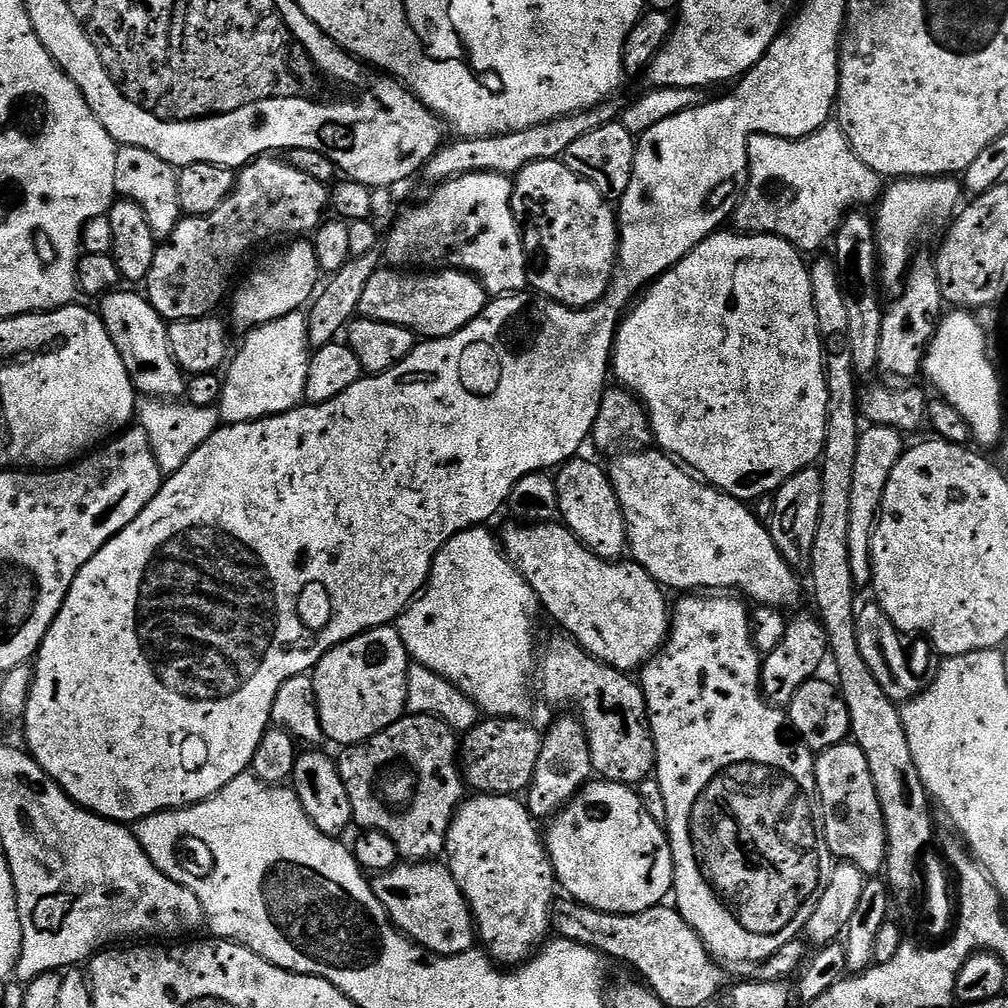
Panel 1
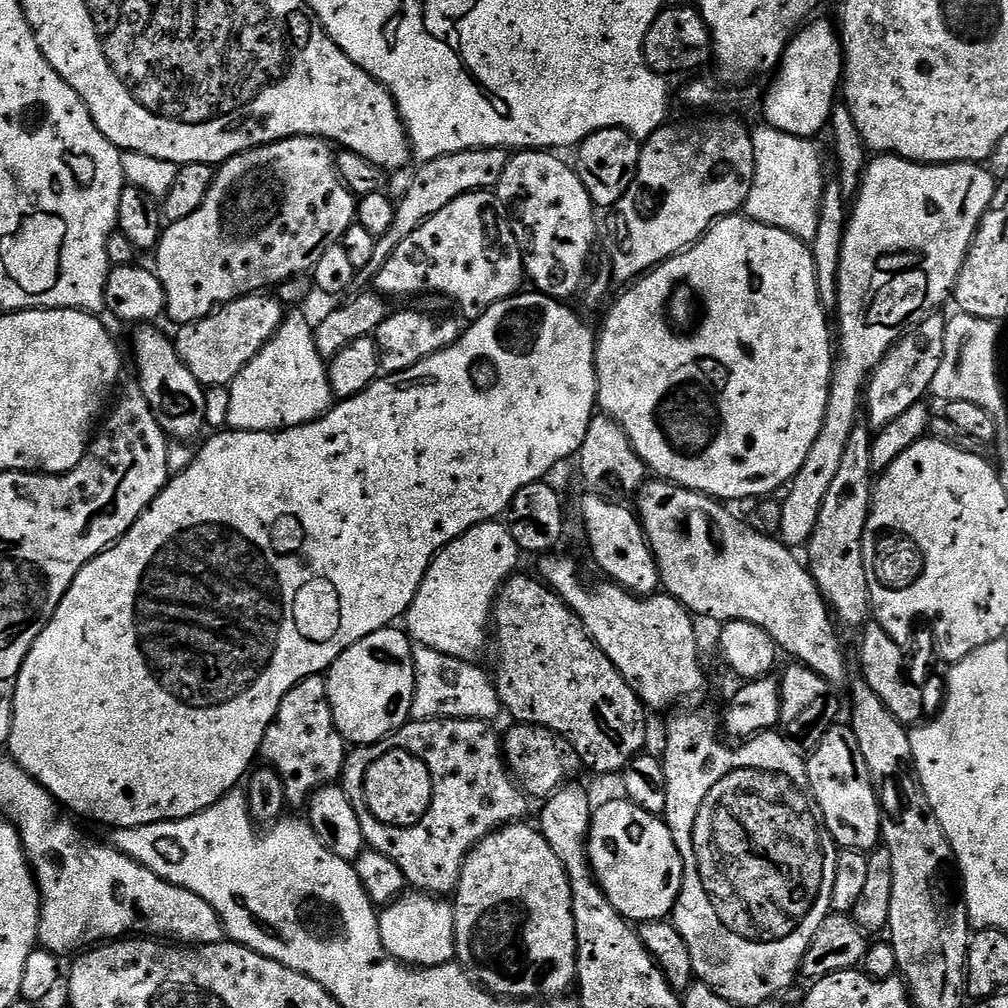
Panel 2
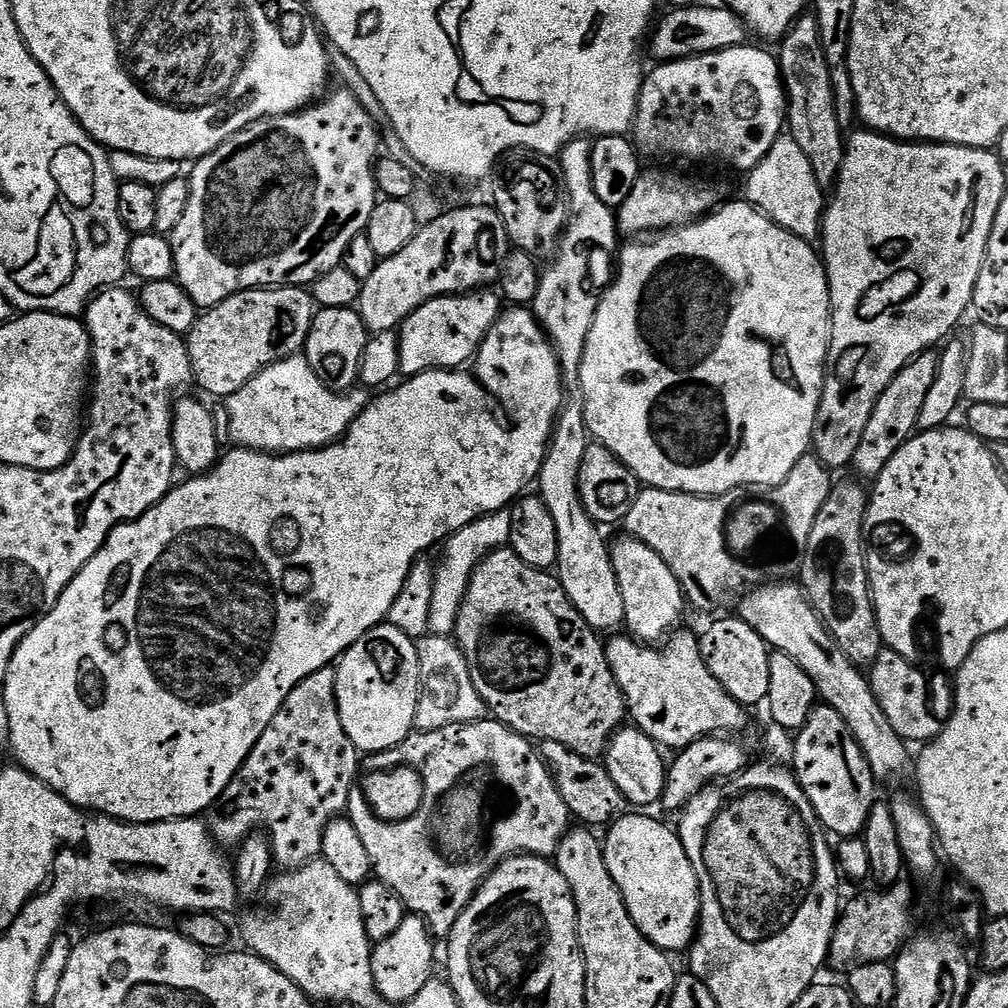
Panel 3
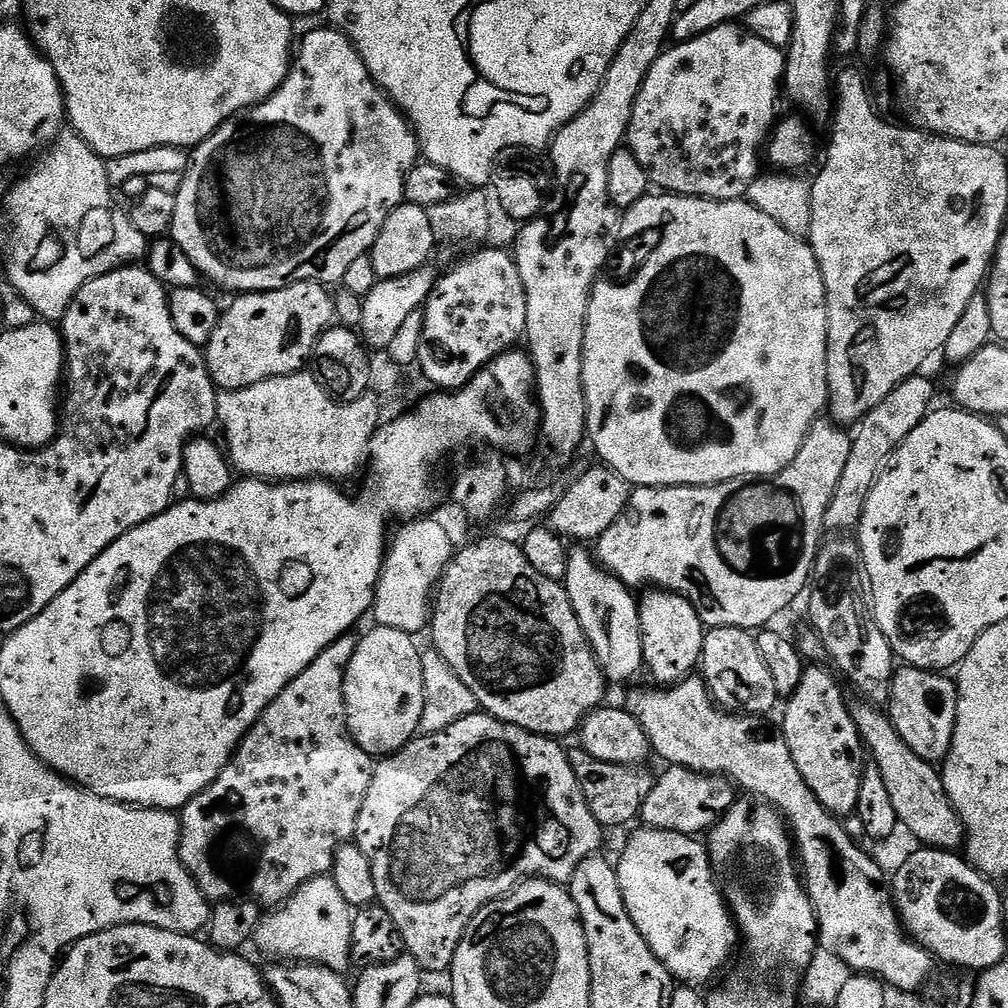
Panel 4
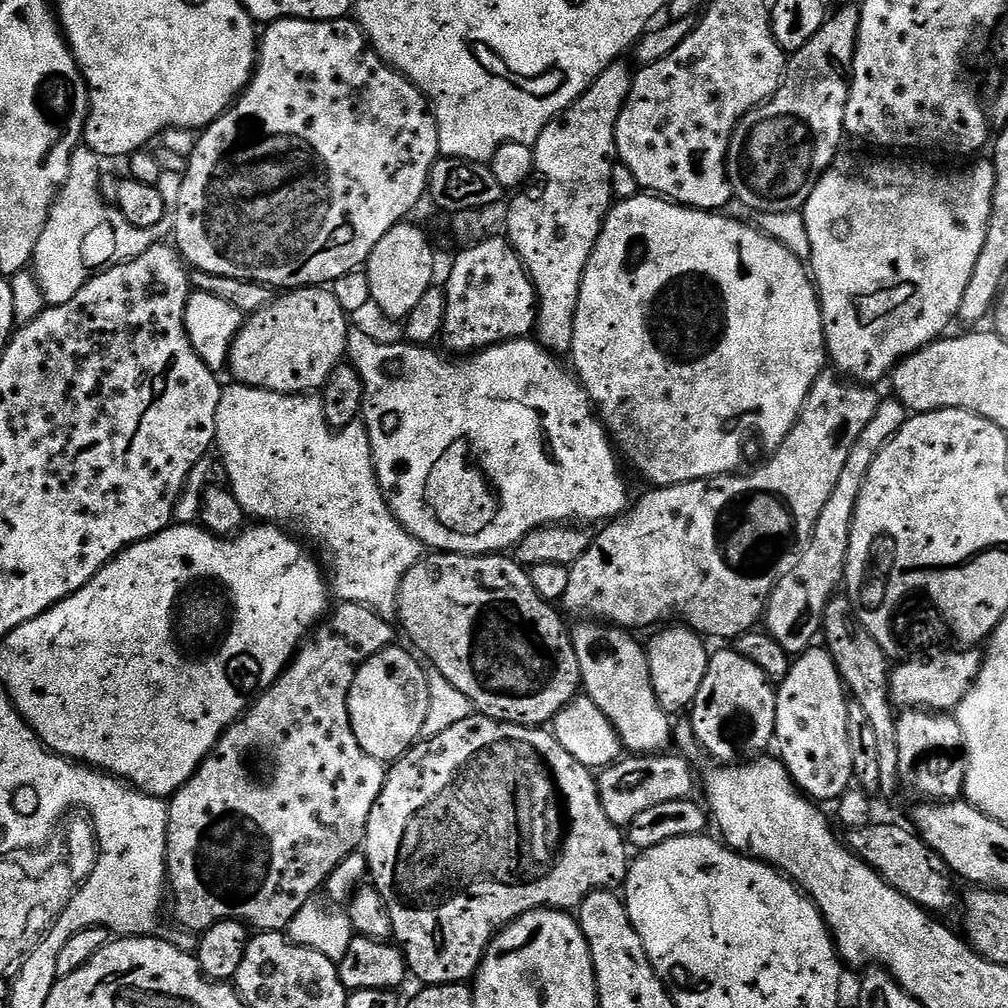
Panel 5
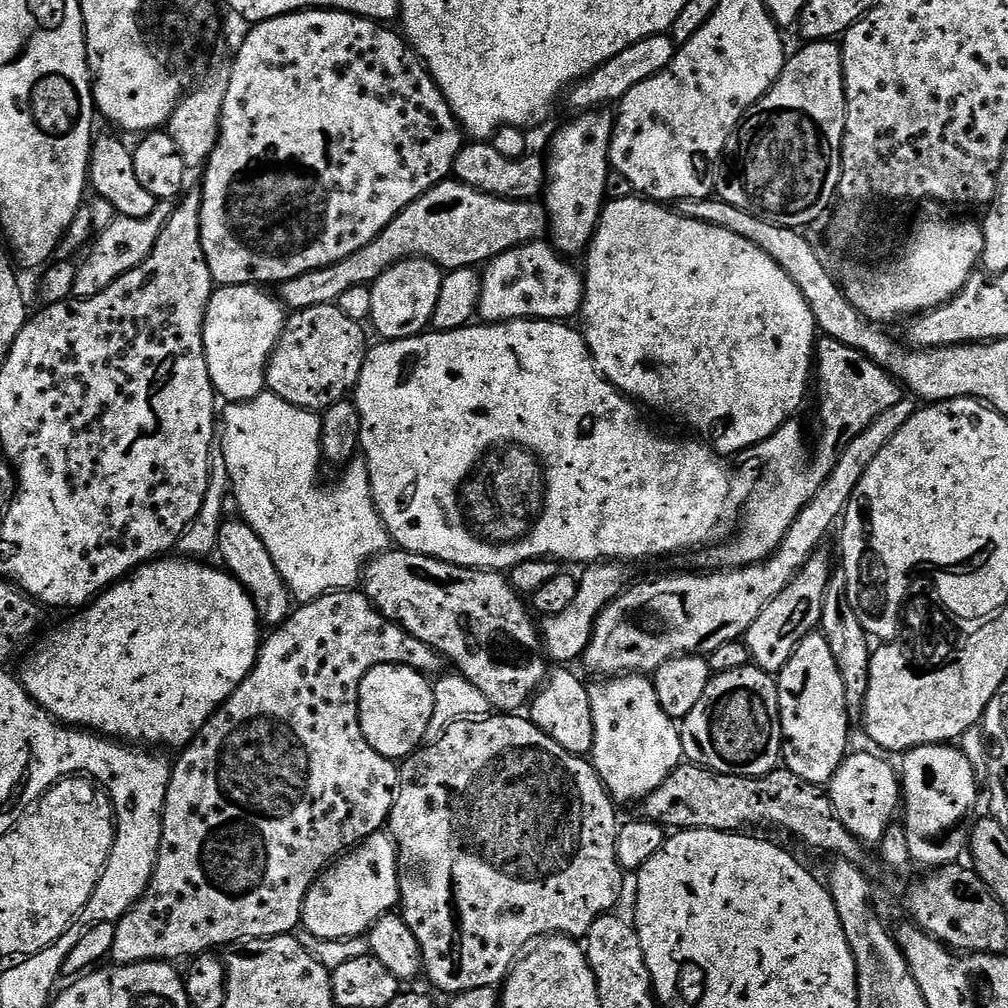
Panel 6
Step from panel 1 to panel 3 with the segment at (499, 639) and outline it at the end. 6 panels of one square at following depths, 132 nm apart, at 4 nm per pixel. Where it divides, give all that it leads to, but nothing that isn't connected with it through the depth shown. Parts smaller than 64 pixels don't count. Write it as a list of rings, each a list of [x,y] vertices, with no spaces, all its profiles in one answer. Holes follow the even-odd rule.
[[[511,511],[492,512],[488,516],[462,526],[462,530],[458,530],[444,541],[442,545],[444,553],[441,554],[440,561],[435,561],[434,564],[434,599],[430,602],[430,626],[428,627],[431,635],[452,636],[455,633],[458,610],[462,606],[474,570],[489,554],[508,544],[511,525]]]

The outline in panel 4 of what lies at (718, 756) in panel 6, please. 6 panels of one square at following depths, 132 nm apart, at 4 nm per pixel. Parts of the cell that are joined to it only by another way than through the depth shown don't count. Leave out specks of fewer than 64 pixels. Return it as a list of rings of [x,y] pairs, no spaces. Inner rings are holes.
[[[709,628],[704,633],[704,655],[702,657],[702,679],[709,692],[712,693],[712,699],[725,712],[733,714],[743,714],[753,718],[763,717],[763,712],[768,712],[778,703],[778,697],[774,690],[774,682],[770,679],[770,670],[766,670],[766,662],[762,662],[762,654],[758,654],[758,646],[756,645],[756,637],[749,629],[746,628]]]

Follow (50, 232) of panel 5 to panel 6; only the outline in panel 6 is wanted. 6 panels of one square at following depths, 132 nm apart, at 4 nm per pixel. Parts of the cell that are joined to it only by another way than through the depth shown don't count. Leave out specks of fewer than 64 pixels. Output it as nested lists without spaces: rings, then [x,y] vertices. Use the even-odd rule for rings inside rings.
[[[160,200],[146,218],[137,220],[117,218],[108,228],[101,231],[96,236],[98,238],[96,245],[92,248],[92,253],[84,261],[79,261],[76,269],[75,295],[83,298],[98,294],[110,287],[119,276],[139,266],[154,250],[166,222],[172,217],[174,208],[173,201]]]

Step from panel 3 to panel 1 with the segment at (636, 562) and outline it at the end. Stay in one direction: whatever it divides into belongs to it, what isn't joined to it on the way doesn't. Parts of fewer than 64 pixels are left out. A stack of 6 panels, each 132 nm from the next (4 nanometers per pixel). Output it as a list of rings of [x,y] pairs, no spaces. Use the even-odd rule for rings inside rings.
[[[573,458],[561,464],[555,473],[556,493],[560,507],[559,519],[565,528],[576,535],[577,540],[589,548],[595,556],[613,562],[619,561],[628,548],[628,531],[624,525],[624,515],[612,485],[611,475],[604,472],[592,460]]]

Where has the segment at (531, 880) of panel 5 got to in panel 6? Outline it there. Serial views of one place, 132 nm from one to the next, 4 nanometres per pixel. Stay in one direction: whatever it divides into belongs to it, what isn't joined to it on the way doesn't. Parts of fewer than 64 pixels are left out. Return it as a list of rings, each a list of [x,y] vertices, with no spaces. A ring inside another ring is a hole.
[[[489,714],[479,720],[459,720],[436,740],[417,748],[399,765],[400,788],[396,792],[396,801],[387,823],[391,837],[396,841],[396,850],[402,865],[398,912],[403,916],[406,926],[410,926],[414,938],[418,938],[418,946],[424,959],[423,975],[428,975],[433,986],[441,988],[447,994],[503,985],[521,953],[543,937],[553,934],[573,938],[587,937],[590,926],[594,926],[599,916],[609,915],[624,892],[626,873],[616,857],[618,808],[600,781],[600,775],[585,757],[562,750],[562,746],[558,746],[554,738],[538,730],[531,719],[524,717],[523,720],[522,717],[520,714]]]

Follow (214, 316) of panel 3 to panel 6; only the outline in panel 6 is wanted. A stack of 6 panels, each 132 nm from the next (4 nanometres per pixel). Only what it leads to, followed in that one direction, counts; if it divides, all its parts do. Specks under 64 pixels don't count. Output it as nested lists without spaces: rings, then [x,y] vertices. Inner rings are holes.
[[[335,304],[310,306],[310,310],[292,312],[287,317],[284,333],[280,335],[280,340],[276,343],[271,358],[268,359],[267,391],[294,406],[307,408],[309,412],[317,414],[345,399],[355,389],[362,374],[364,358],[368,355],[370,340],[364,337],[364,327],[361,321],[346,318],[346,314],[342,314],[342,310]]]

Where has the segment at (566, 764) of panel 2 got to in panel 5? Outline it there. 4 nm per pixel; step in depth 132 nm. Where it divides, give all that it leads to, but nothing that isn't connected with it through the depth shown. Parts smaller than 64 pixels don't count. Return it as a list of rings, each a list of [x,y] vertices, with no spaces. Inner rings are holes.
[[[628,754],[608,765],[596,776],[596,789],[602,802],[602,810],[606,810],[606,818],[614,822],[617,828],[627,829],[629,824],[638,818],[638,814],[643,814],[645,810],[650,810],[650,806],[658,806],[658,802],[674,802],[675,800],[687,800],[693,795],[692,791],[697,791],[698,776],[692,773],[692,764],[687,755],[675,754]]]

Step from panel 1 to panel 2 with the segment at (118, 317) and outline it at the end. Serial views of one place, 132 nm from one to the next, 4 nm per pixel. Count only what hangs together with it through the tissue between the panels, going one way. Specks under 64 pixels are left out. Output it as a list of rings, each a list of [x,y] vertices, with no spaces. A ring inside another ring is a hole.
[[[140,326],[133,332],[136,333],[132,336],[132,352],[136,355],[136,376],[140,379],[140,392],[146,402],[150,402],[150,410],[154,410],[158,422],[173,441],[192,442],[206,428],[204,385],[198,382],[198,378],[194,378],[194,374],[190,374],[190,370],[186,370],[169,333],[167,336],[166,333],[159,332],[156,326]]]

